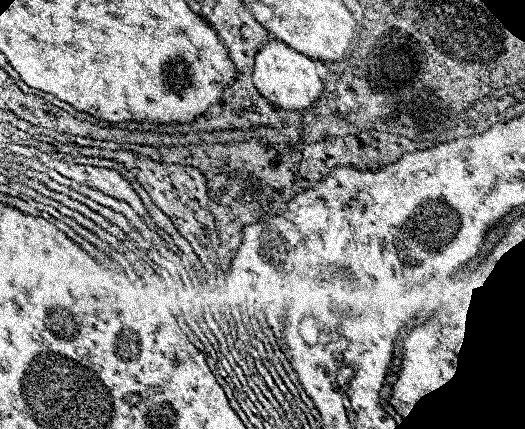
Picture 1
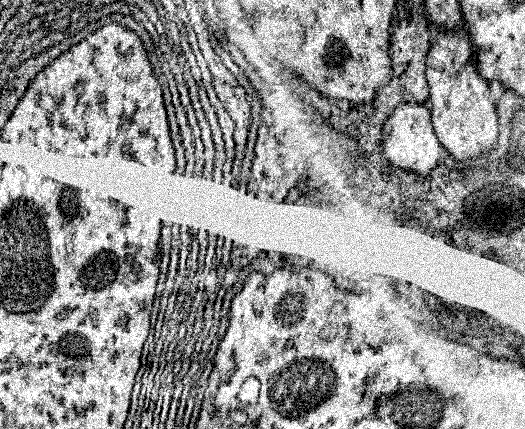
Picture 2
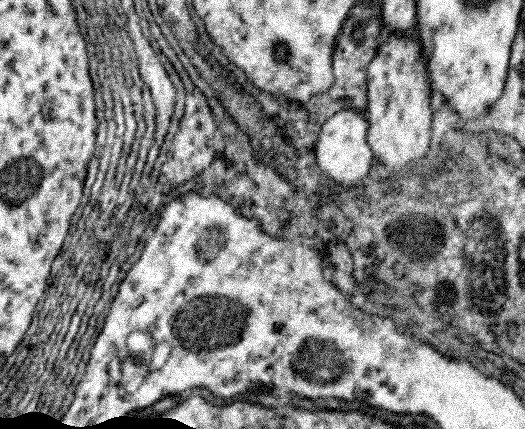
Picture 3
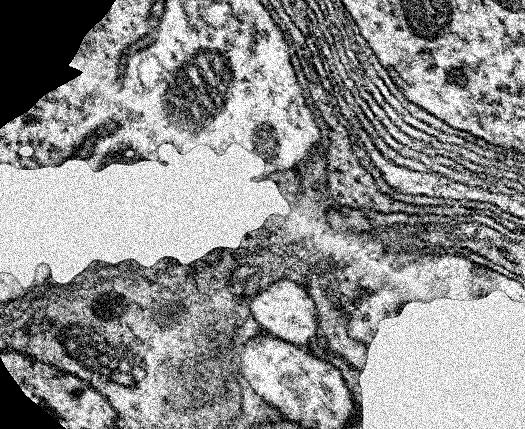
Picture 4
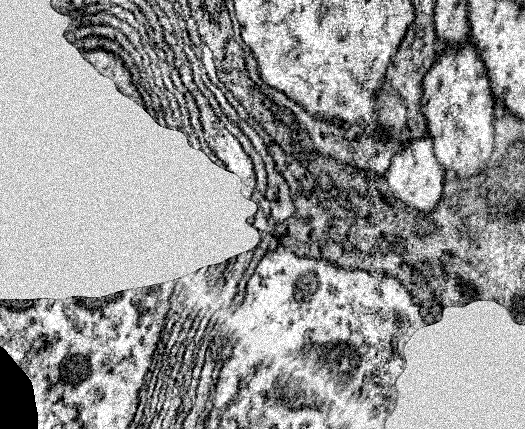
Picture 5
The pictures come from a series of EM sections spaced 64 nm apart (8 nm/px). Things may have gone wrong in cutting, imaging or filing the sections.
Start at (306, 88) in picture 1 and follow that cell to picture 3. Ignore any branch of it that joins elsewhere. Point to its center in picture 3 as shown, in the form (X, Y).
(342, 153)

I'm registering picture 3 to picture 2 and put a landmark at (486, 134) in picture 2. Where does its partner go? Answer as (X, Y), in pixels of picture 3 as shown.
(420, 154)

